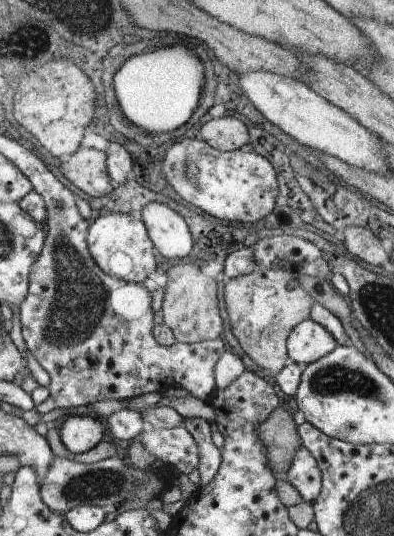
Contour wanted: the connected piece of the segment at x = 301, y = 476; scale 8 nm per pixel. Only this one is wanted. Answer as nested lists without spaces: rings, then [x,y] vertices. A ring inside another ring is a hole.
[[[301,446],[290,461],[287,479],[305,502],[314,502],[322,491],[322,471],[318,460]]]

